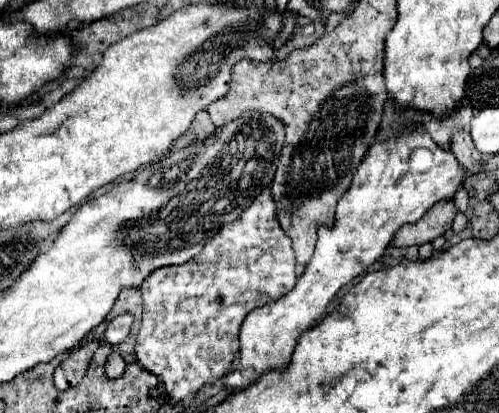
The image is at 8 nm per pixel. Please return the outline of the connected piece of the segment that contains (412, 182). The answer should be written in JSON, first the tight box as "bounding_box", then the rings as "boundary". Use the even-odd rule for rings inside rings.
{"bounding_box":[225,126,473,392],"boundary":[[[409,126],[385,142],[377,140],[369,148],[363,164],[357,168],[349,192],[345,192],[345,196],[339,200],[335,224],[331,228],[319,228],[315,254],[295,288],[279,300],[251,310],[243,320],[239,332],[239,366],[225,374],[225,390],[239,392],[257,382],[259,376],[269,370],[285,370],[299,336],[315,326],[333,296],[365,268],[377,262],[403,224],[417,222],[435,202],[453,198],[457,188],[469,176],[473,174],[457,164],[453,152],[439,148],[421,126]],[[419,148],[425,148],[433,154],[435,178],[425,178],[433,172],[413,172],[409,168],[409,156]]]}

